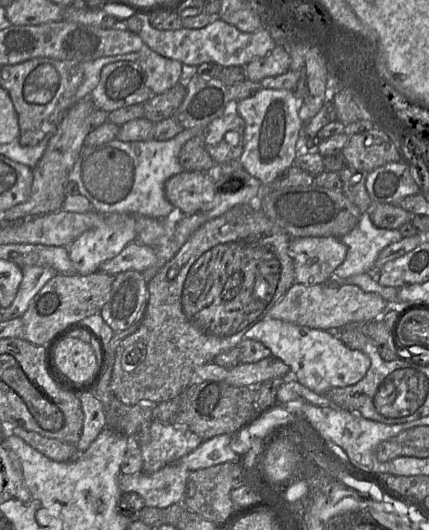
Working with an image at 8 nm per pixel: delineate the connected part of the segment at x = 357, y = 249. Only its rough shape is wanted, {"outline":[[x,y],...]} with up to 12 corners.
{"outline":[[367,212],[338,238],[347,246],[332,279],[372,272],[378,254],[402,238]]}

